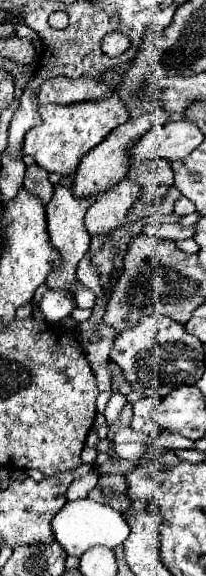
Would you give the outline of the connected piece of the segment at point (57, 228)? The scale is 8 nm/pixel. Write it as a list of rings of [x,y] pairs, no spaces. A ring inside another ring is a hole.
[[[55,185],[55,193],[51,197],[51,201],[47,203],[47,221],[49,221],[49,237],[53,247],[59,249],[61,253],[61,267],[55,267],[55,273],[51,273],[51,277],[47,279],[47,287],[51,289],[63,289],[67,291],[71,297],[71,287],[77,283],[77,263],[87,255],[89,251],[89,241],[91,235],[85,229],[83,217],[89,209],[89,205],[93,205],[93,201],[97,201],[97,197],[73,197],[73,189],[65,187],[65,185]]]

